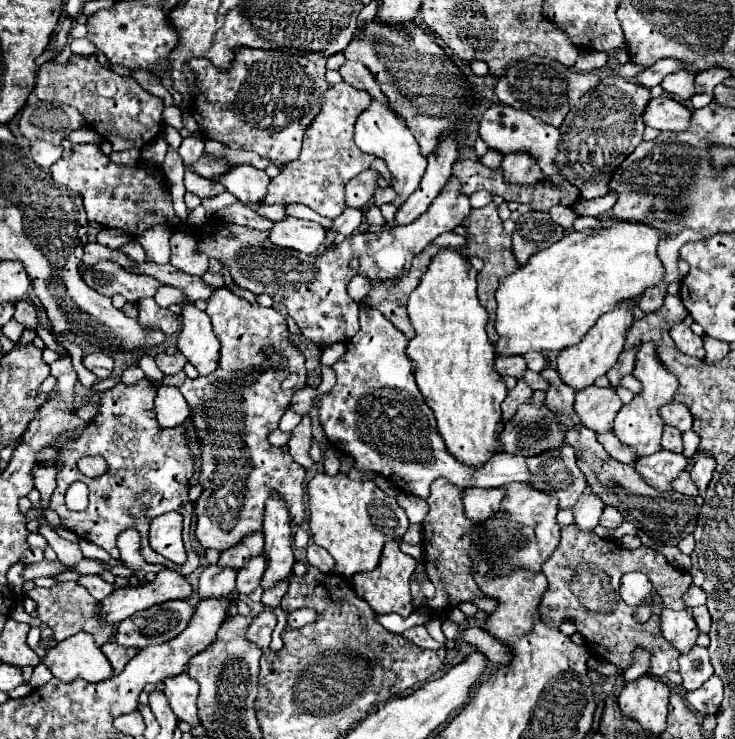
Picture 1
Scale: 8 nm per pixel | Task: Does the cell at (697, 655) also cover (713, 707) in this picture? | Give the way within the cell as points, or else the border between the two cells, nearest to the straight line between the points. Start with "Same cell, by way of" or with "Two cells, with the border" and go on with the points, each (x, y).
Two cells, with the border (687, 692), (699, 689), (699, 687), (701, 687), (701, 685), (703, 685), (705, 681), (708, 681), (714, 674)

